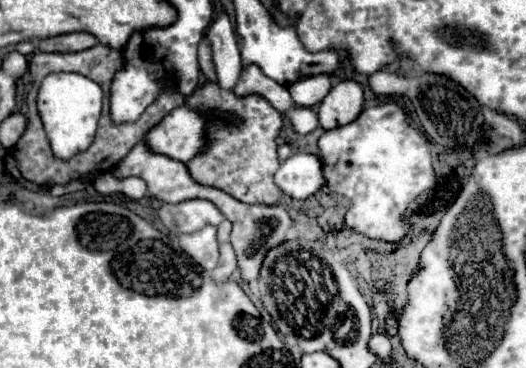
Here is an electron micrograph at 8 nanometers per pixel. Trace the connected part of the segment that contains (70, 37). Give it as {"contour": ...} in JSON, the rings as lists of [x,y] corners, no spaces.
{"contour":[[[68,33],[62,37],[50,37],[46,41],[40,41],[40,51],[46,53],[76,53],[94,47],[98,41],[96,37],[90,37],[90,33]]]}

